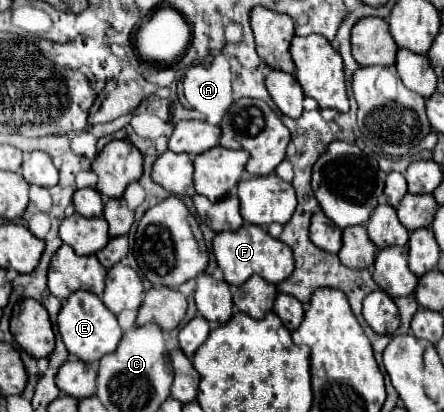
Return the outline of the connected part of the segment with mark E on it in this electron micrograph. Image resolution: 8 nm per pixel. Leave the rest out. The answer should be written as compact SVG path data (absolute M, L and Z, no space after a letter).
M78 290L74 292L62 306L60 314L58 314L58 332L62 336L62 342L66 346L66 350L70 354L76 354L82 362L98 362L104 354L114 352L114 348L118 346L120 338L122 338L122 330L118 326L116 316L104 306L104 302L86 292L86 290Z

